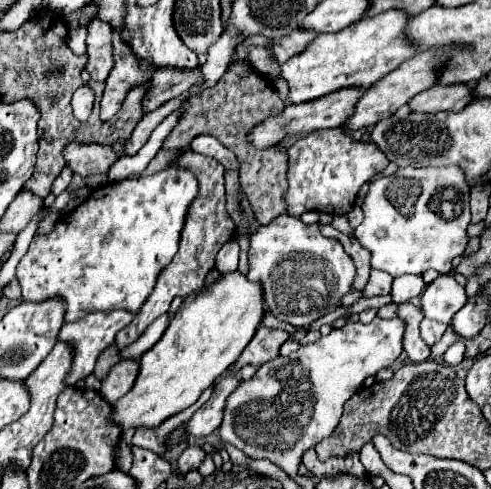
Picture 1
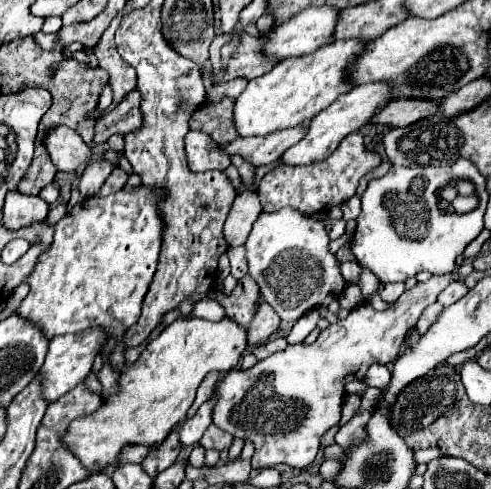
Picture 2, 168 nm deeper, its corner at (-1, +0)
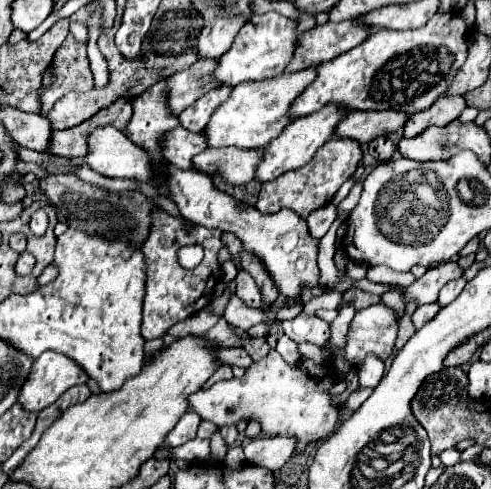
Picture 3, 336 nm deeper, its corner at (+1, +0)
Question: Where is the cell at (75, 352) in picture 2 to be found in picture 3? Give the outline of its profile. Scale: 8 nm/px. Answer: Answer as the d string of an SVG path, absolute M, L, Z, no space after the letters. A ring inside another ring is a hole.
M47 351L35 359L17 401L23 405L23 409L37 413L55 403L69 387L79 383L87 383L87 373L83 367L79 367L67 355Z

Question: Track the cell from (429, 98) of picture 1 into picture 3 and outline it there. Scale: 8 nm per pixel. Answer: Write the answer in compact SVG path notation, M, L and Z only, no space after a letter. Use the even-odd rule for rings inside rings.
M351 111L339 125L335 135L339 137L351 137L357 139L359 143L369 143L375 137L387 135L387 133L395 133L399 129L403 129L403 125L407 123L409 115L403 111L379 111L379 113L359 113L359 111Z

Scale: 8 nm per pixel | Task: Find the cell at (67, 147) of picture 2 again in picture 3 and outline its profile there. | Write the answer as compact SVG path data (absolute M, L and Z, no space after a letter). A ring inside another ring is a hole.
M1 107L1 119L5 129L21 147L35 149L35 151L45 151L49 147L51 133L53 133L49 119L13 107Z

